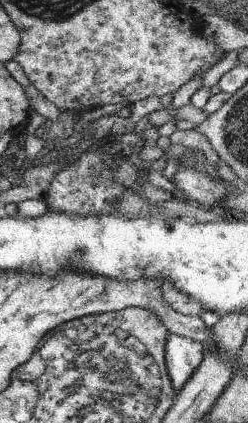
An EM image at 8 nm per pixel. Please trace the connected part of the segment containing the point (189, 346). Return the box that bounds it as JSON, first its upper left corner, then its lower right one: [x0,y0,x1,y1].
[164,335,203,394]

